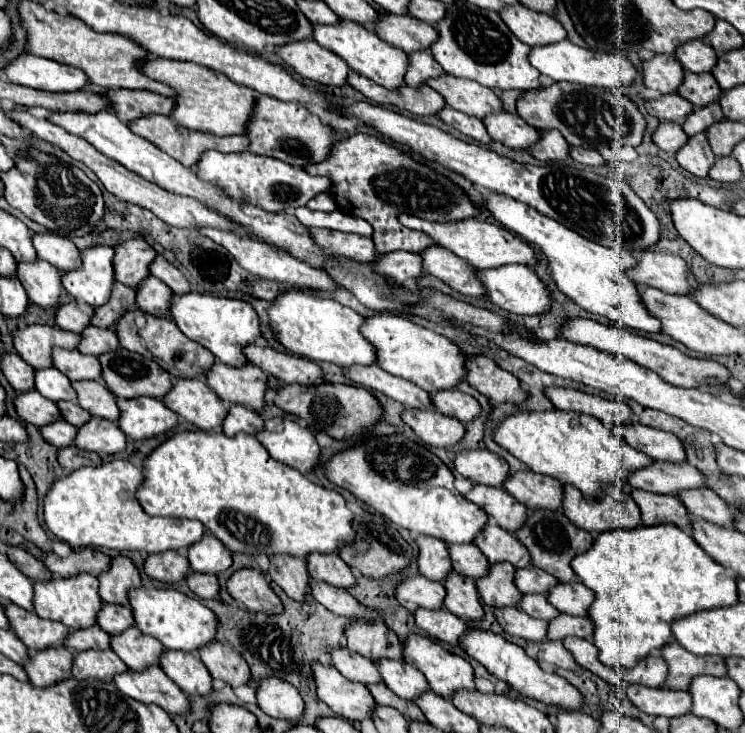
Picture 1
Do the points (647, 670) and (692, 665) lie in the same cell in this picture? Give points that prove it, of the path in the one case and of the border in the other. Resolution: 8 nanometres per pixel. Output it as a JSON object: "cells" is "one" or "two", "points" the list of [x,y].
{"cells":"two","points":[[659,653],[664,656],[664,659],[666,661],[668,661],[669,675],[668,679],[665,680],[665,686]]}

